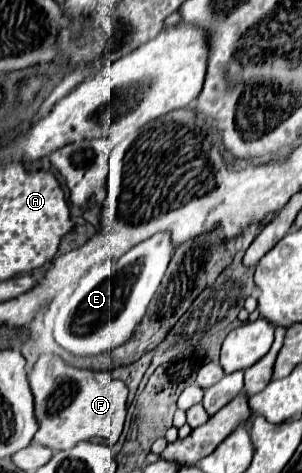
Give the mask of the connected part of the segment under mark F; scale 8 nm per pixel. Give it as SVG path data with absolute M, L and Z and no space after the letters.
M40 356L30 372L30 388L36 404L36 420L40 430L34 442L52 450L68 450L84 440L104 440L114 446L122 434L126 420L126 398L128 388L122 380L114 380L110 372L78 370L54 356Z

